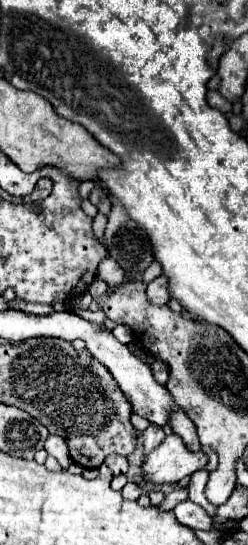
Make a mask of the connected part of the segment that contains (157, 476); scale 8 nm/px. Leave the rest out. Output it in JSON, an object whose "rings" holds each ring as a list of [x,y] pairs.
{"rings":[[[172,434],[172,436],[166,436],[160,446],[156,446],[150,454],[144,456],[140,470],[148,482],[166,484],[166,482],[180,482],[184,476],[190,476],[190,474],[202,470],[204,466],[206,466],[206,456],[202,452],[190,452],[184,446],[184,442],[176,434]]]}

